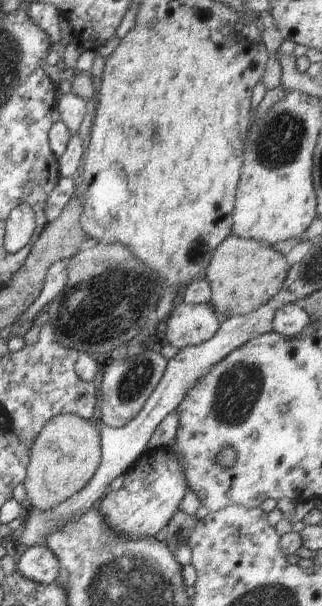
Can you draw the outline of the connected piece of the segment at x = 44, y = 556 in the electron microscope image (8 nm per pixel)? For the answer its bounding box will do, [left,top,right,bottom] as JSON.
[16,545,60,585]

